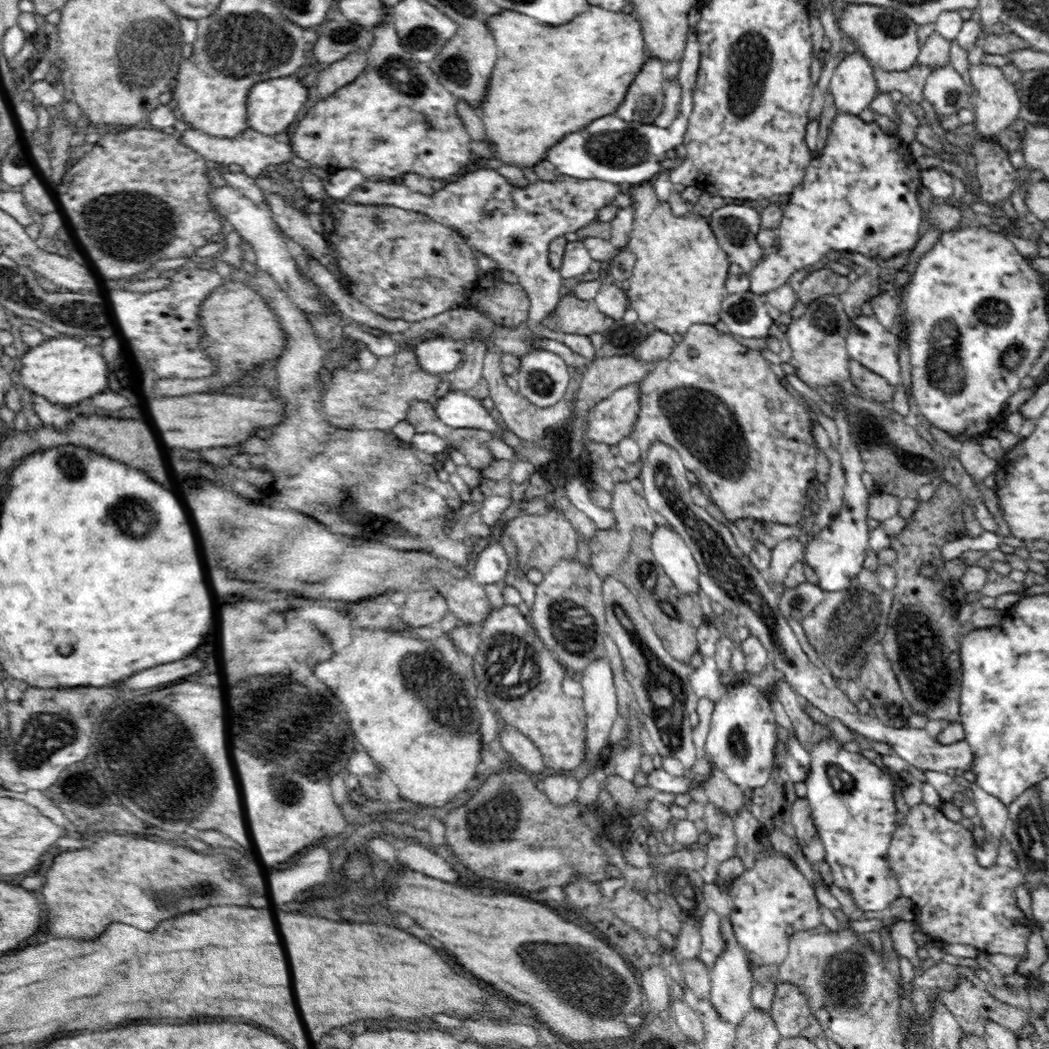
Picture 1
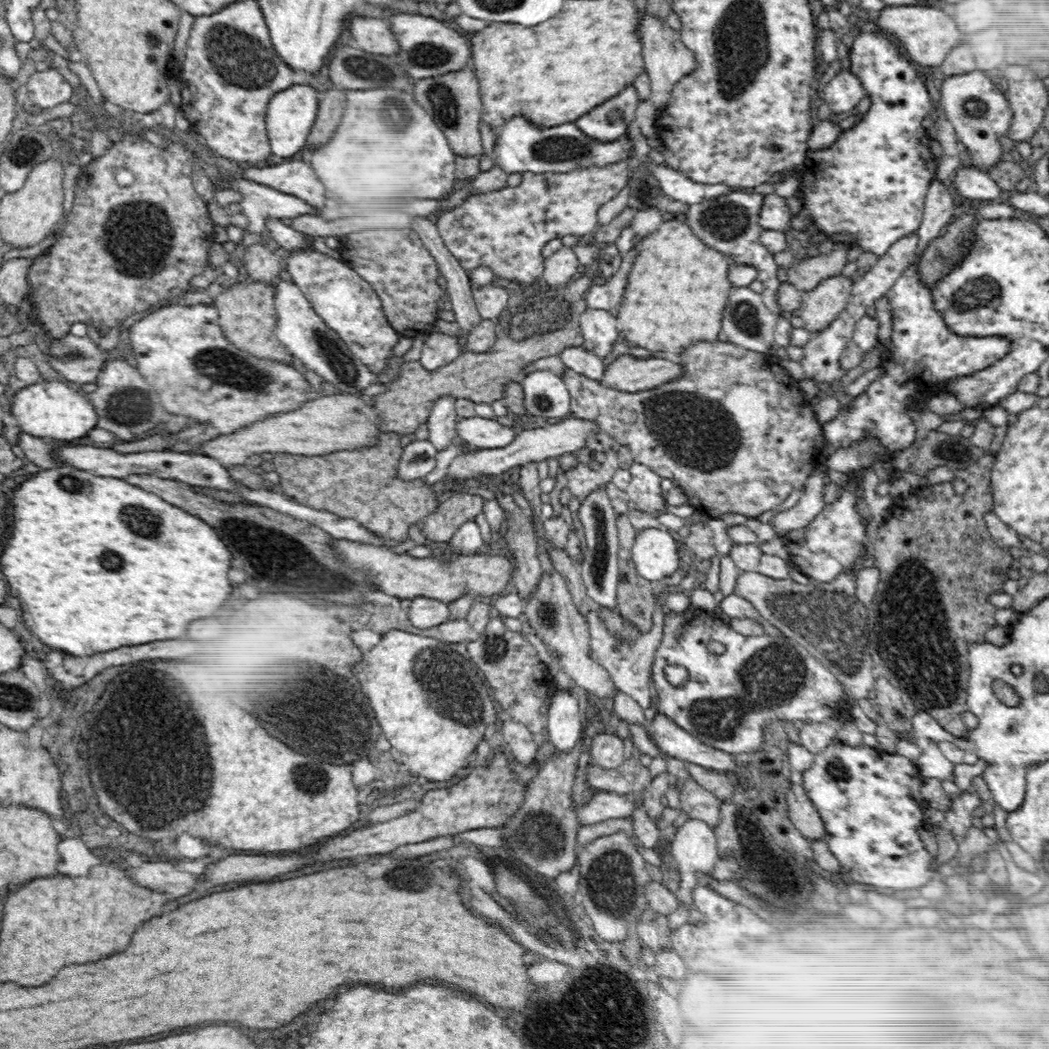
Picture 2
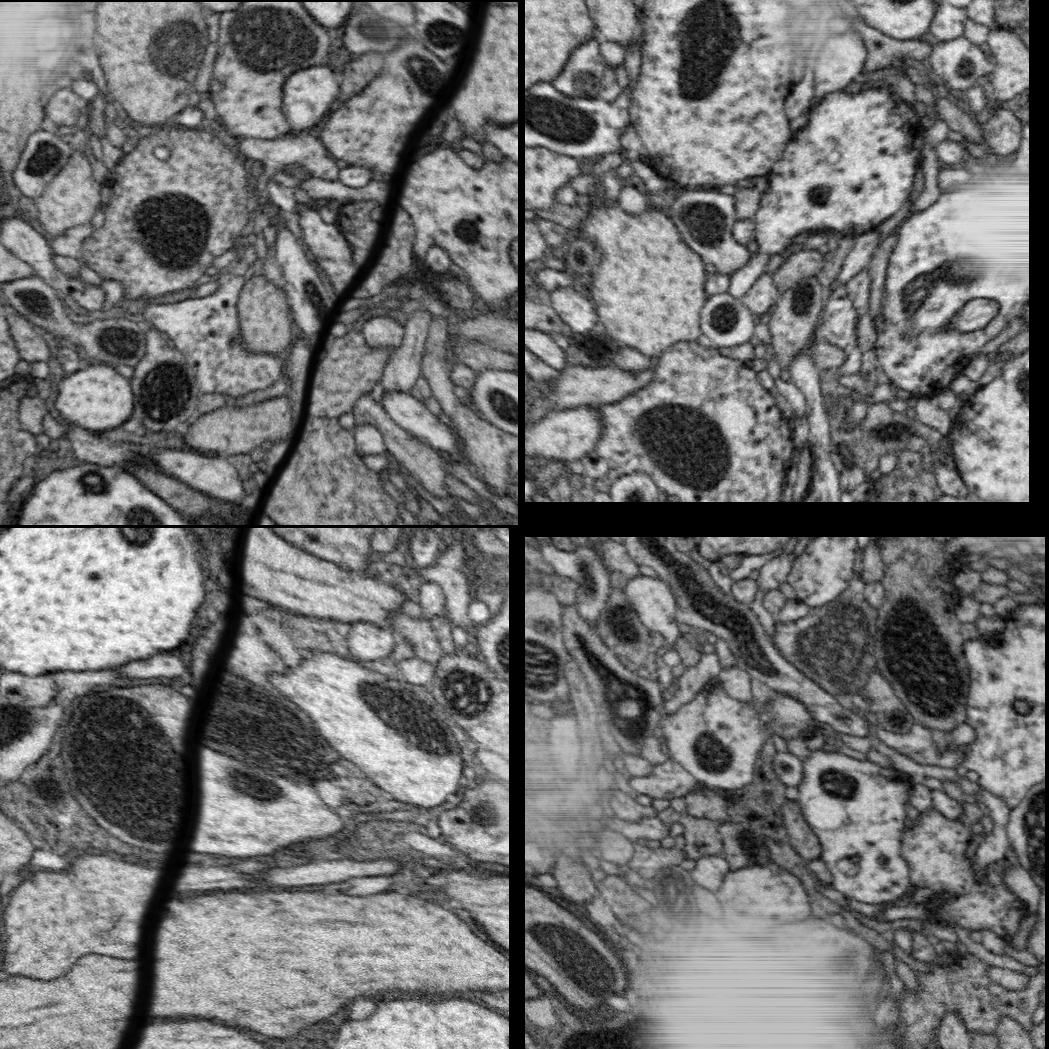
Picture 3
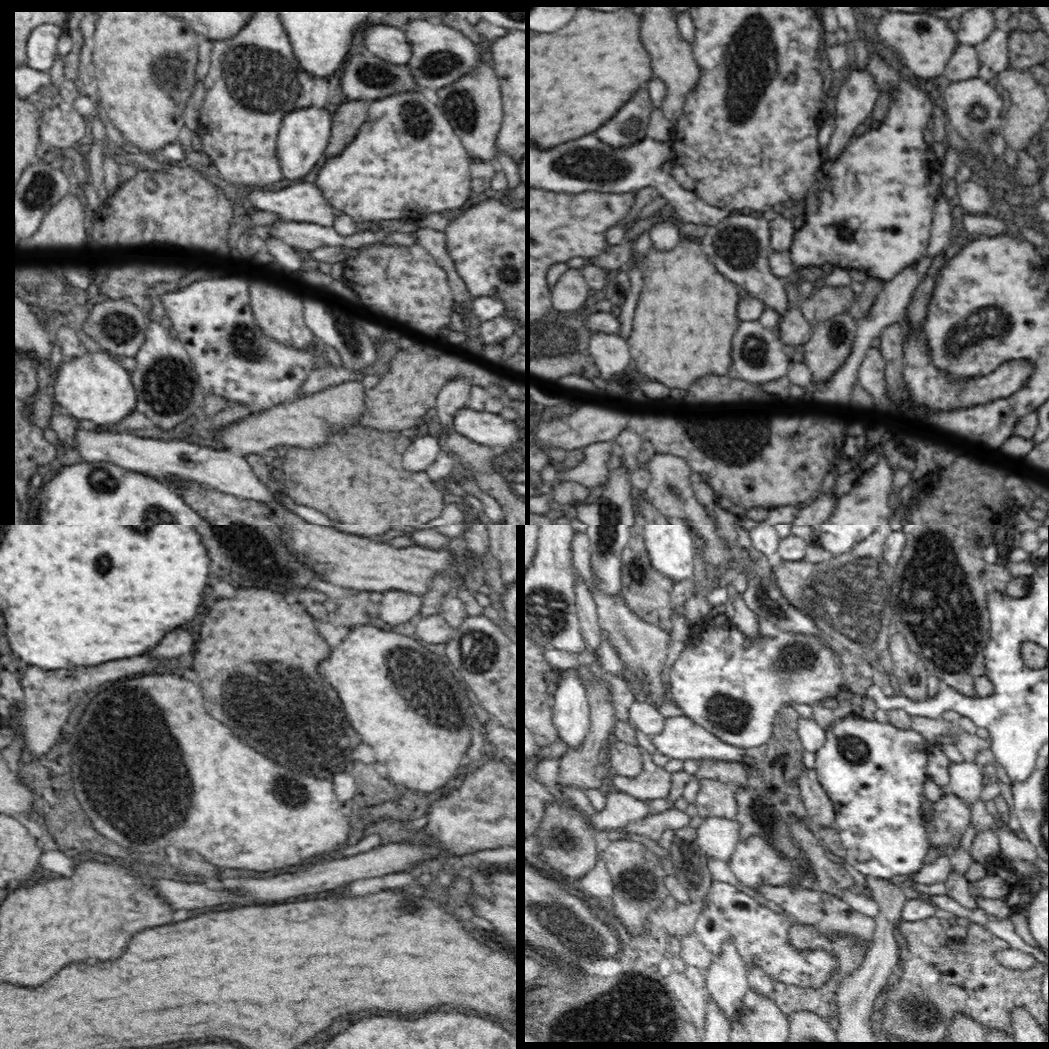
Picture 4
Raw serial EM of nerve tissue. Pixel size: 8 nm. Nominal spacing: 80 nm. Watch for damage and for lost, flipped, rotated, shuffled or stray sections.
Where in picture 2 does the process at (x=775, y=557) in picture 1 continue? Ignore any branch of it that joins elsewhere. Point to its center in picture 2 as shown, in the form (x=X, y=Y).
(x=811, y=505)

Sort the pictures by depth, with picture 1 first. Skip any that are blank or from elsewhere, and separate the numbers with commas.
1, 3, 4, 2

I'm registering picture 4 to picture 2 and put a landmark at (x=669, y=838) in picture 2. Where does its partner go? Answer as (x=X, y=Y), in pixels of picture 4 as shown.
(x=689, y=835)

